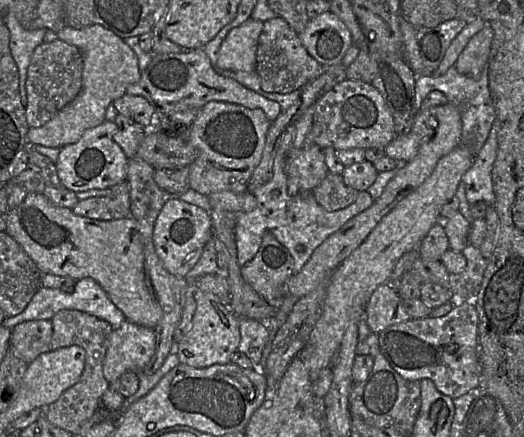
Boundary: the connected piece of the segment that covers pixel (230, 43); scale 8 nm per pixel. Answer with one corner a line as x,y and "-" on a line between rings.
248,19
240,26
233,28
220,46
218,68
235,72
256,71
257,45
263,23

